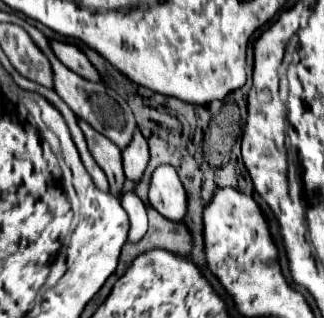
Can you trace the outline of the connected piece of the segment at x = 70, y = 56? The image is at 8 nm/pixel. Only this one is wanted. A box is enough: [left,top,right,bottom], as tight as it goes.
[51,41,103,83]

